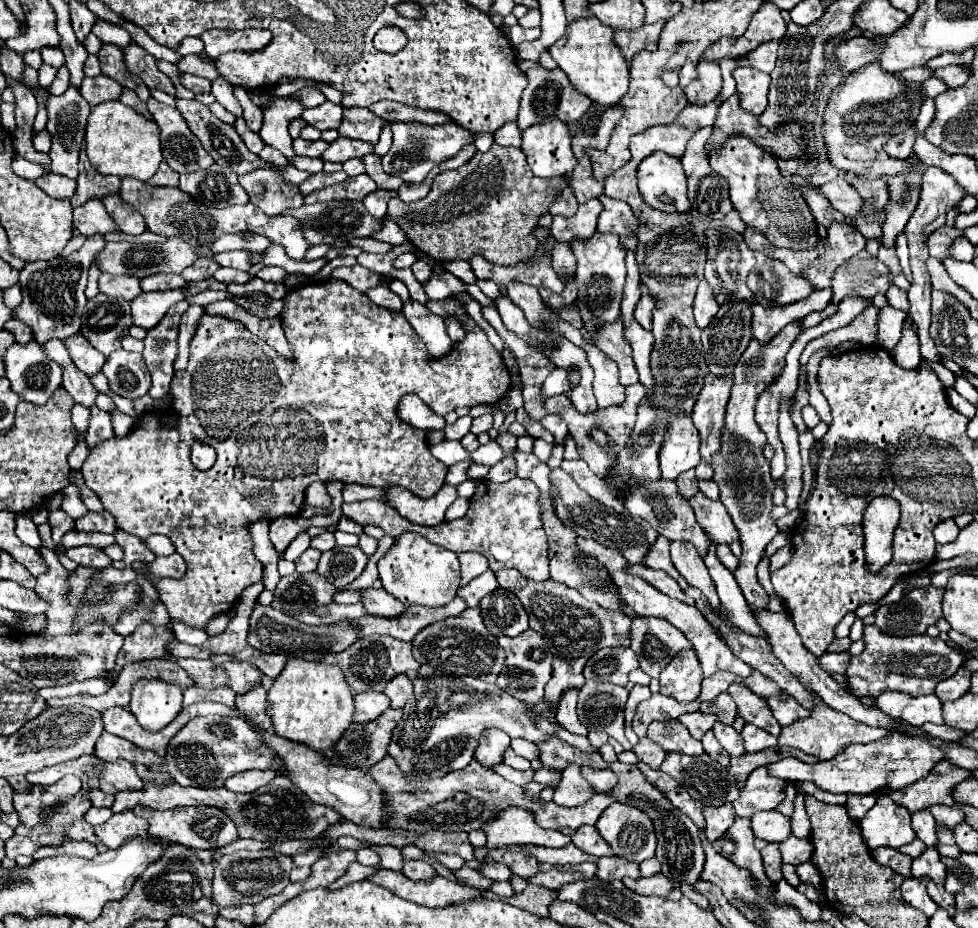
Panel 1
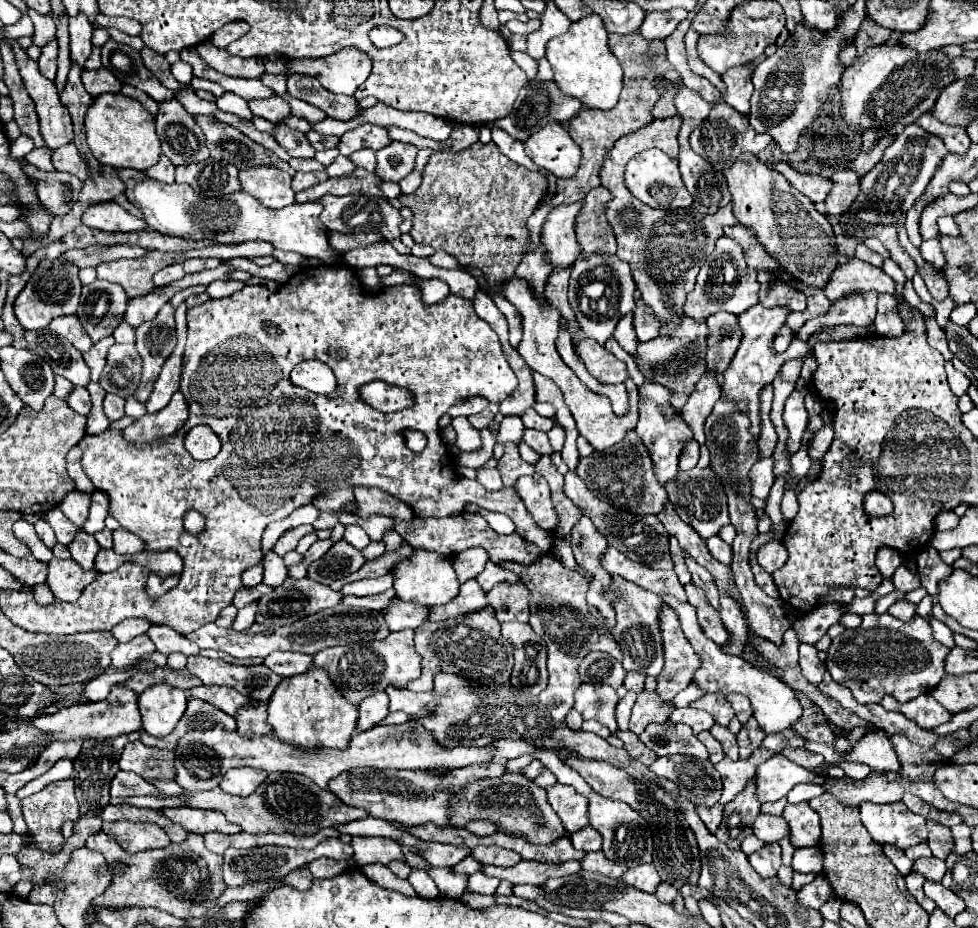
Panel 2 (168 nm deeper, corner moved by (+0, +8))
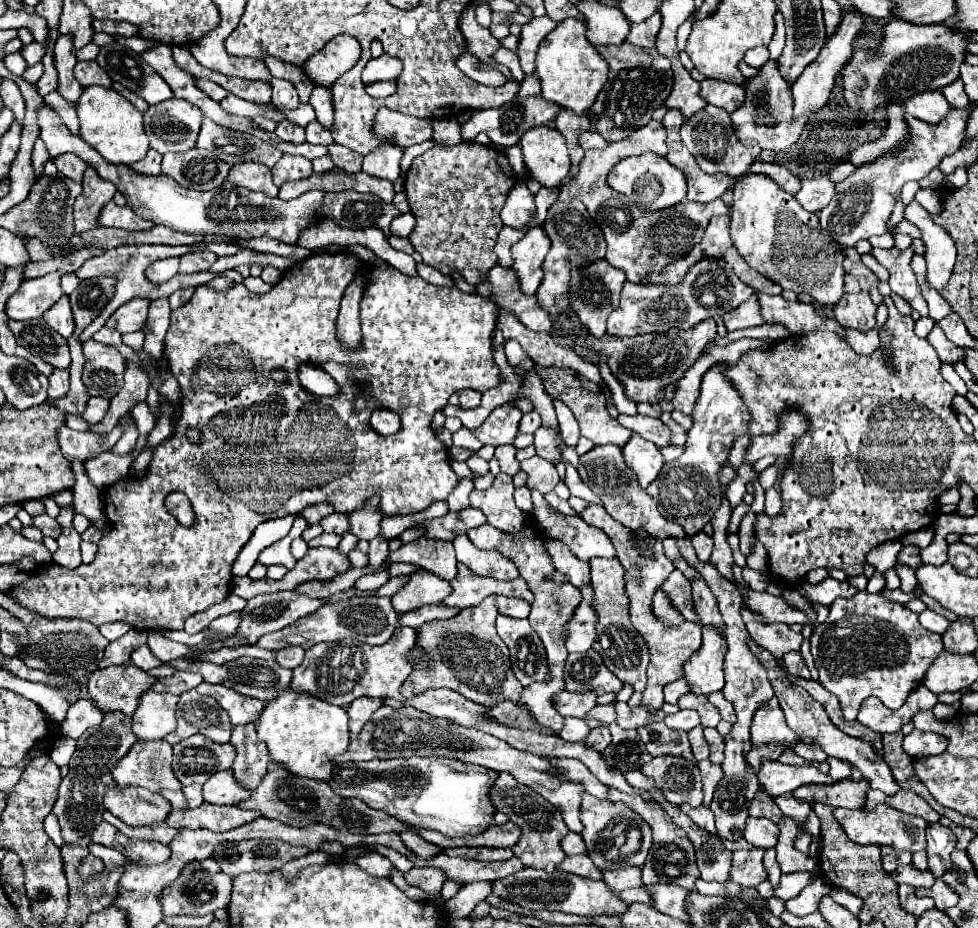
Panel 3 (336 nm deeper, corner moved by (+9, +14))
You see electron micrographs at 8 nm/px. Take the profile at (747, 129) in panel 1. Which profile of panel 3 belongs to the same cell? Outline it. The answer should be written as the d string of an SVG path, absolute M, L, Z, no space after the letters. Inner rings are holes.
M707 104L701 112L697 112L691 120L687 120L681 126L681 140L687 146L687 150L695 156L697 164L701 166L703 172L707 174L727 174L729 178L739 178L745 174L745 170L749 170L749 166L755 162L755 158L759 156L759 148L745 148L733 128L731 128L731 118L725 110Z

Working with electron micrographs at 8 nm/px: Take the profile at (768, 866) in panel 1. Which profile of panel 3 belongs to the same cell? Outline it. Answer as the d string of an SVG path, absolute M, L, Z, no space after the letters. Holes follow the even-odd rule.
M751 848L751 850L737 850L731 858L731 870L729 880L743 886L753 888L759 886L767 878L767 870L763 866L763 850Z

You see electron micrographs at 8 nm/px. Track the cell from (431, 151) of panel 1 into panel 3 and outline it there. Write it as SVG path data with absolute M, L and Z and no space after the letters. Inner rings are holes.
M383 146L373 150L363 160L363 172L375 178L385 178L389 182L395 182L399 178L399 160L403 156L403 150L399 146Z

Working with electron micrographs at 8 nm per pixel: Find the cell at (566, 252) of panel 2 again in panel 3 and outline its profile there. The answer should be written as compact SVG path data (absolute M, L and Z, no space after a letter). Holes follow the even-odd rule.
M537 226L537 228L531 228L511 250L513 254L511 268L517 274L521 292L527 296L535 294L543 280L541 264L549 252L549 246L551 246L551 240L545 238L543 228Z

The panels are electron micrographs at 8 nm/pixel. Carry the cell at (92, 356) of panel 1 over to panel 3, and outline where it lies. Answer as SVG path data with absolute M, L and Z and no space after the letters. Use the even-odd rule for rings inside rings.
M61 298L61 302L57 302L57 306L49 308L43 314L43 320L55 330L59 332L63 338L69 338L75 330L75 322L73 322L73 314L71 314L71 306L69 306L69 298Z

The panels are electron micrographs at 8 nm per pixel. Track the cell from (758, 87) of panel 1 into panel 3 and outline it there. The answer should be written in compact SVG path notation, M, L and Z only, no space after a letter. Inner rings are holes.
M703 80L701 82L701 98L707 100L713 106L723 108L725 112L735 112L743 100L745 100L745 90L737 84L731 82L721 82L721 80Z

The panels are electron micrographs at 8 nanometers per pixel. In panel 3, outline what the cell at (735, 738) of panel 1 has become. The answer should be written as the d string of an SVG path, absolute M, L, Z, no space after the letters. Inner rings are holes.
M705 728L705 740L709 742L709 748L711 748L709 760L713 764L721 764L723 762L723 736L715 728Z

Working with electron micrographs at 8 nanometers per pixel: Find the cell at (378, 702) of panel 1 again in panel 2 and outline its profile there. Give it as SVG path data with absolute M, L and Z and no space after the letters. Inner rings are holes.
M376 692L374 696L368 696L366 700L362 700L360 706L358 706L356 732L370 730L380 720L384 720L386 714L388 714L388 702L390 700L388 700L388 694L386 692Z

